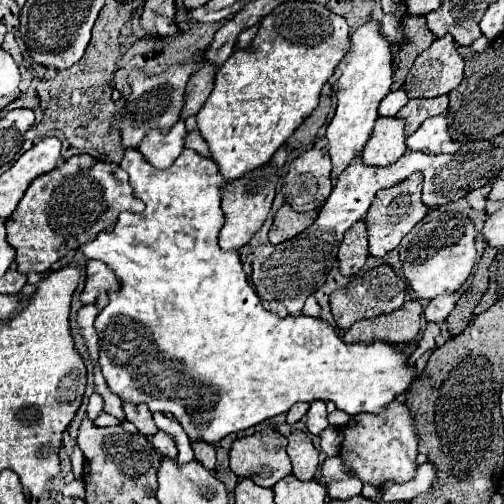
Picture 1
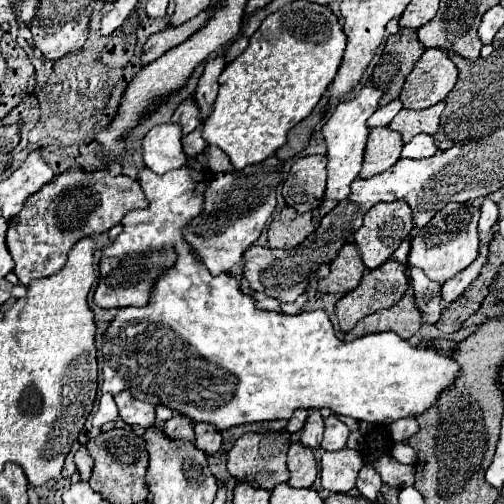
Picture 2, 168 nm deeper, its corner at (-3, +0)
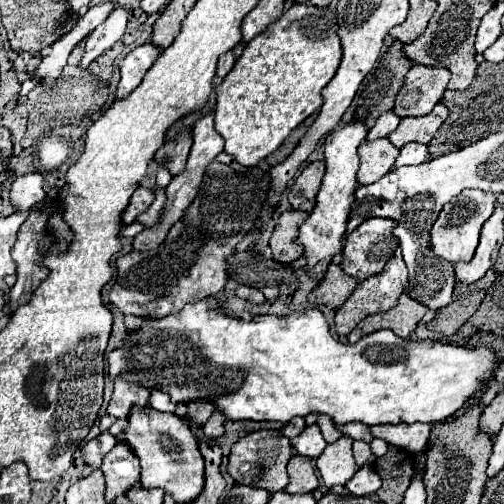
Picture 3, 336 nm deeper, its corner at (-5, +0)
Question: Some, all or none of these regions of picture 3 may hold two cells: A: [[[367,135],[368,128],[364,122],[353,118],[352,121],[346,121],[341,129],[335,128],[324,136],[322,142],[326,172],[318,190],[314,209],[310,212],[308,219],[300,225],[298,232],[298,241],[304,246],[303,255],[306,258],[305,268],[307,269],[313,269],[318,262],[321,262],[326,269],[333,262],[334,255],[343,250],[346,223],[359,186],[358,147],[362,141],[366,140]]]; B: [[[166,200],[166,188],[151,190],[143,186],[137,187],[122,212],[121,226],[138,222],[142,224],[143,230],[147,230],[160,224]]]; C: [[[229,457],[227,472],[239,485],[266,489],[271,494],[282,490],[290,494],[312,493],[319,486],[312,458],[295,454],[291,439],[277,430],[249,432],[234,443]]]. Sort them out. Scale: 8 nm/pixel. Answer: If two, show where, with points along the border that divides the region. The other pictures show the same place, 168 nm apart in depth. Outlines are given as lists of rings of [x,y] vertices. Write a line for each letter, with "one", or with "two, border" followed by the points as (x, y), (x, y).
A: one
B: two, border (153, 190), (153, 200), (148, 208), (135, 218), (135, 221)
C: two, border (295, 454), (287, 461), (288, 481), (285, 489)

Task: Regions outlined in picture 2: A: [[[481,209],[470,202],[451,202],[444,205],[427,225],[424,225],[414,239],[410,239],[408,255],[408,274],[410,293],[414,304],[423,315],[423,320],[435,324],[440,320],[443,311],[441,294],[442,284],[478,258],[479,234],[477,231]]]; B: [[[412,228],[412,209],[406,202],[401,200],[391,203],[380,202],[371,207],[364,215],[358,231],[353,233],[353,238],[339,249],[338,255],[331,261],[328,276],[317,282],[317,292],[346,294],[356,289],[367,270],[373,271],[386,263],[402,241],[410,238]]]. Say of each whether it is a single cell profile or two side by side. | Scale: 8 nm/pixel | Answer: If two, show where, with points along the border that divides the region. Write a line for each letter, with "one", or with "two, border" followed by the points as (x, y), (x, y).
A: two, border (408, 267), (411, 265), (419, 268), (432, 280), (441, 284)
B: two, border (349, 241), (356, 247), (366, 270)

